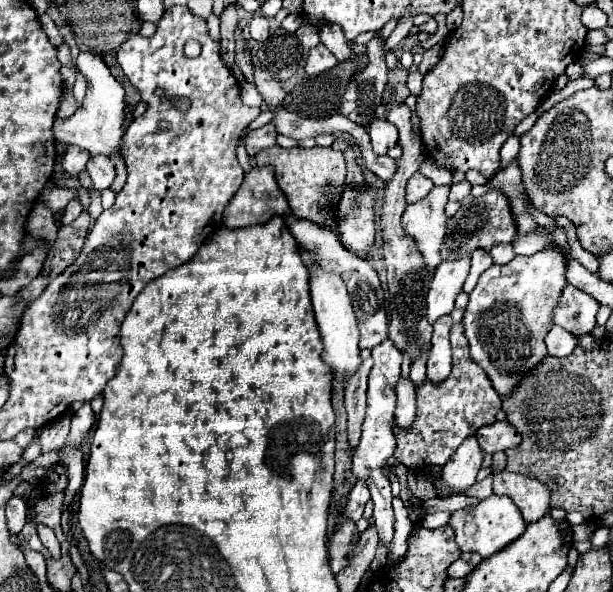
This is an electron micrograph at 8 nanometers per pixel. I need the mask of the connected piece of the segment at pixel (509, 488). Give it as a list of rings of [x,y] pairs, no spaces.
[[[508,470],[492,474],[492,478],[494,478],[492,482],[494,494],[508,494],[514,500],[514,504],[520,508],[528,524],[536,522],[538,518],[542,518],[542,514],[548,512],[550,488],[544,482]]]

